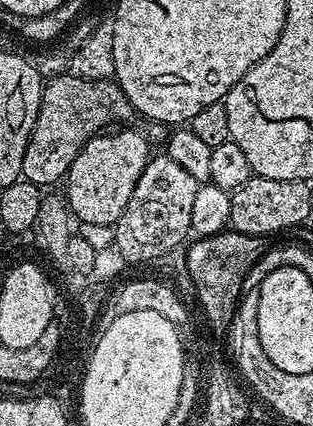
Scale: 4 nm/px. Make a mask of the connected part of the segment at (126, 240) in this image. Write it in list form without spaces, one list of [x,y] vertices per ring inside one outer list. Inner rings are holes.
[[[169,155],[151,156],[140,179],[136,179],[136,187],[132,191],[132,199],[128,199],[128,207],[124,207],[124,215],[120,215],[118,224],[112,229],[119,255],[134,265],[142,265],[145,261],[160,260],[182,240],[185,242],[191,236],[190,225],[192,229],[196,221],[194,204],[199,188],[200,182],[192,179],[192,175],[188,175],[188,171],[184,171],[184,167]]]

